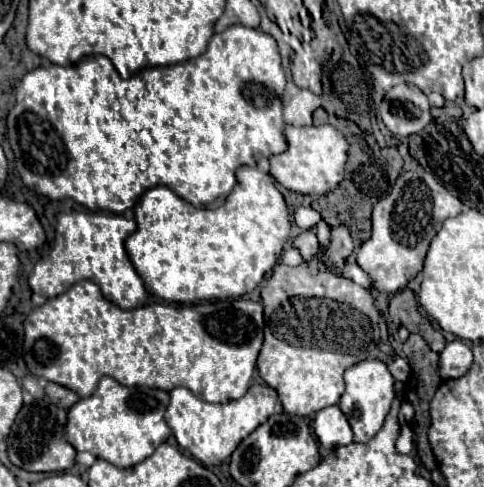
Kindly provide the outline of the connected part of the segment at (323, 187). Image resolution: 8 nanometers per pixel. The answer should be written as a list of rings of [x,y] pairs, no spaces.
[[[331,124],[323,126],[285,126],[285,140],[287,150],[281,154],[275,154],[269,158],[271,162],[271,176],[285,186],[287,190],[319,196],[331,192],[345,174],[345,162],[347,162],[347,140],[341,132],[337,132]]]

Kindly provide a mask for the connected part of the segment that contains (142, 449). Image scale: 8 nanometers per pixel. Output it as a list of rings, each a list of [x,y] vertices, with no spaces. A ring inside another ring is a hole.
[[[105,376],[99,380],[99,386],[91,396],[79,398],[69,408],[65,438],[77,452],[91,452],[117,468],[129,468],[151,456],[151,452],[171,436],[163,418],[167,404],[169,394],[165,390],[129,388]]]

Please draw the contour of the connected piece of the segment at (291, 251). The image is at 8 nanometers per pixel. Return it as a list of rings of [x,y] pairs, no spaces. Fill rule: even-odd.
[[[289,246],[281,254],[281,262],[287,264],[287,266],[297,266],[301,262],[301,252],[295,246]]]

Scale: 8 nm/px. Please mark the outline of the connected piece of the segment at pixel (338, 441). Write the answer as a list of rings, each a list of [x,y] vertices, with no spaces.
[[[327,406],[317,412],[313,420],[313,432],[317,440],[325,448],[339,448],[353,442],[351,426],[345,418],[345,414],[339,410],[339,406]]]

